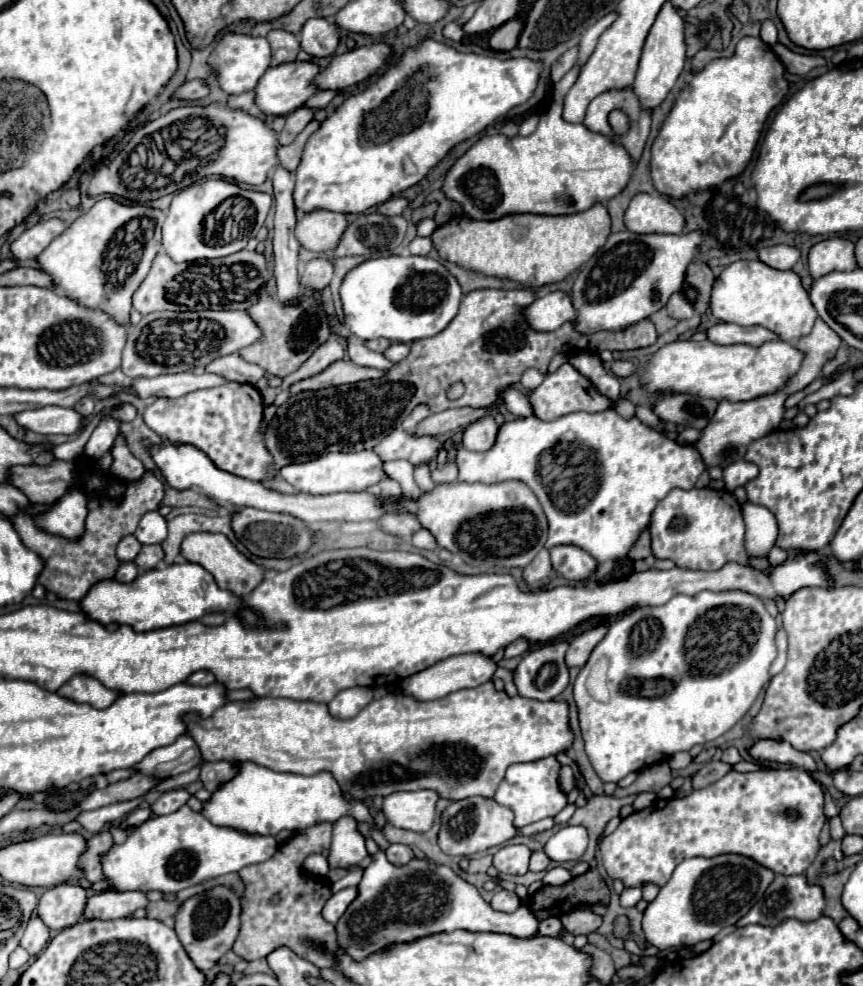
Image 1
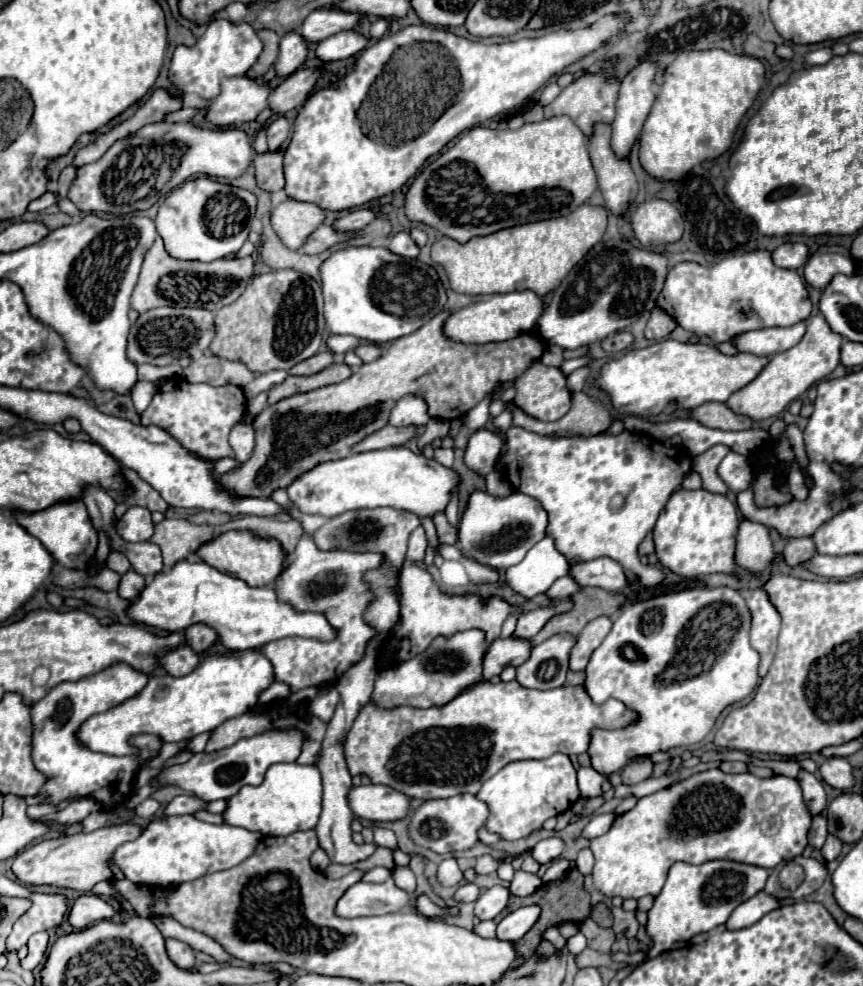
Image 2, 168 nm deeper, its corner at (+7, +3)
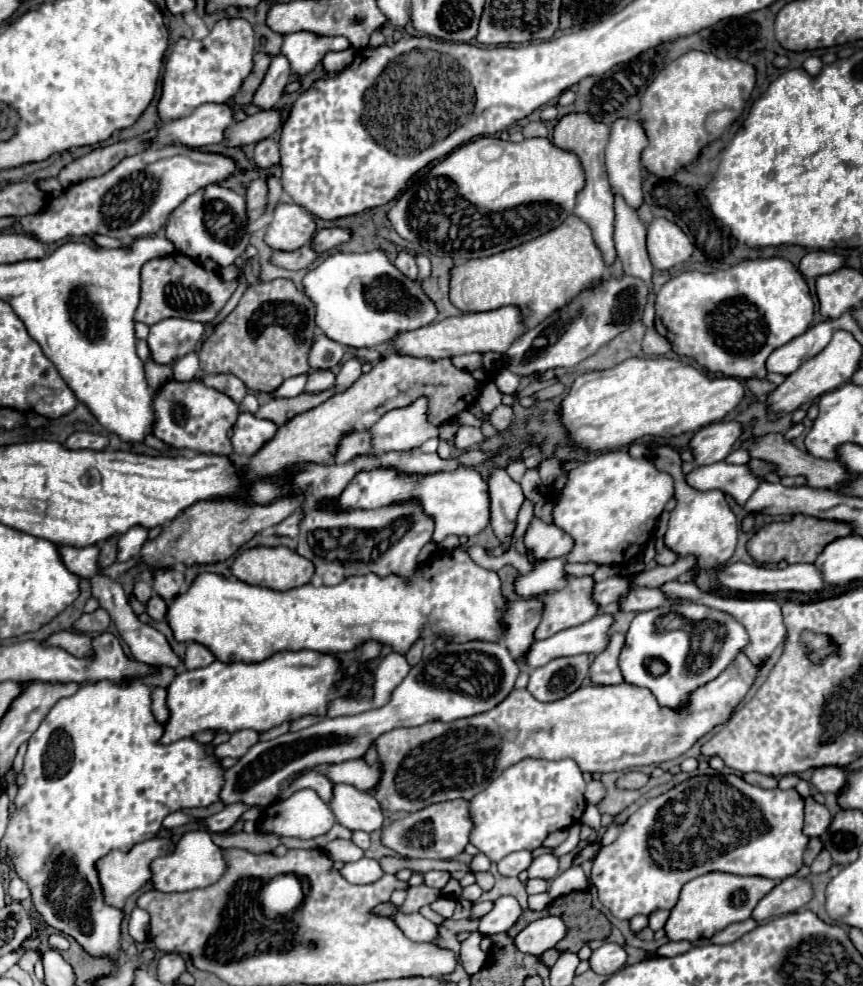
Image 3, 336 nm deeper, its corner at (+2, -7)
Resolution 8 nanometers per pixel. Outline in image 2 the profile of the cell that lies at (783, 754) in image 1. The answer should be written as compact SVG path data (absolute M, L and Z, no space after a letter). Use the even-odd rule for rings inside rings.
M800 770L798 782L800 782L800 786L802 786L804 804L808 806L810 814L812 814L812 816L822 814L822 812L824 812L824 808L826 808L826 792L824 792L824 788L822 788L820 780L816 780L816 776L814 776L814 774Z

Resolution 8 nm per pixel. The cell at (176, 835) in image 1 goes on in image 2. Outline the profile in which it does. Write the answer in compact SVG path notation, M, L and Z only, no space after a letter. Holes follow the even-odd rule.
M168 816L164 820L150 822L138 840L124 842L116 850L116 866L134 884L170 888L240 864L254 852L261 839L262 835L258 832L230 824L216 826L200 822L194 816Z

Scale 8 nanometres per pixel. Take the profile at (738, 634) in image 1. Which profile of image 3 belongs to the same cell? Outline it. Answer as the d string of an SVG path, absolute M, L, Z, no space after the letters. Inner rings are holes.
M695 602L673 604L669 608L639 612L633 618L625 634L625 646L621 650L619 666L627 684L651 690L661 708L681 710L689 704L693 690L717 678L729 666L729 662L737 658L737 654L745 652L747 644L747 630L731 614ZM719 658L721 666L713 666ZM647 660L661 660L665 664L665 672L653 674L645 666Z

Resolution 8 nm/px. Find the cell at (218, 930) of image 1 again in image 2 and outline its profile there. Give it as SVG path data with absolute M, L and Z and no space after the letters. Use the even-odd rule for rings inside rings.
M168 938L166 940L166 952L178 968L182 968L182 970L194 968L194 950L188 944L174 940L174 938Z

